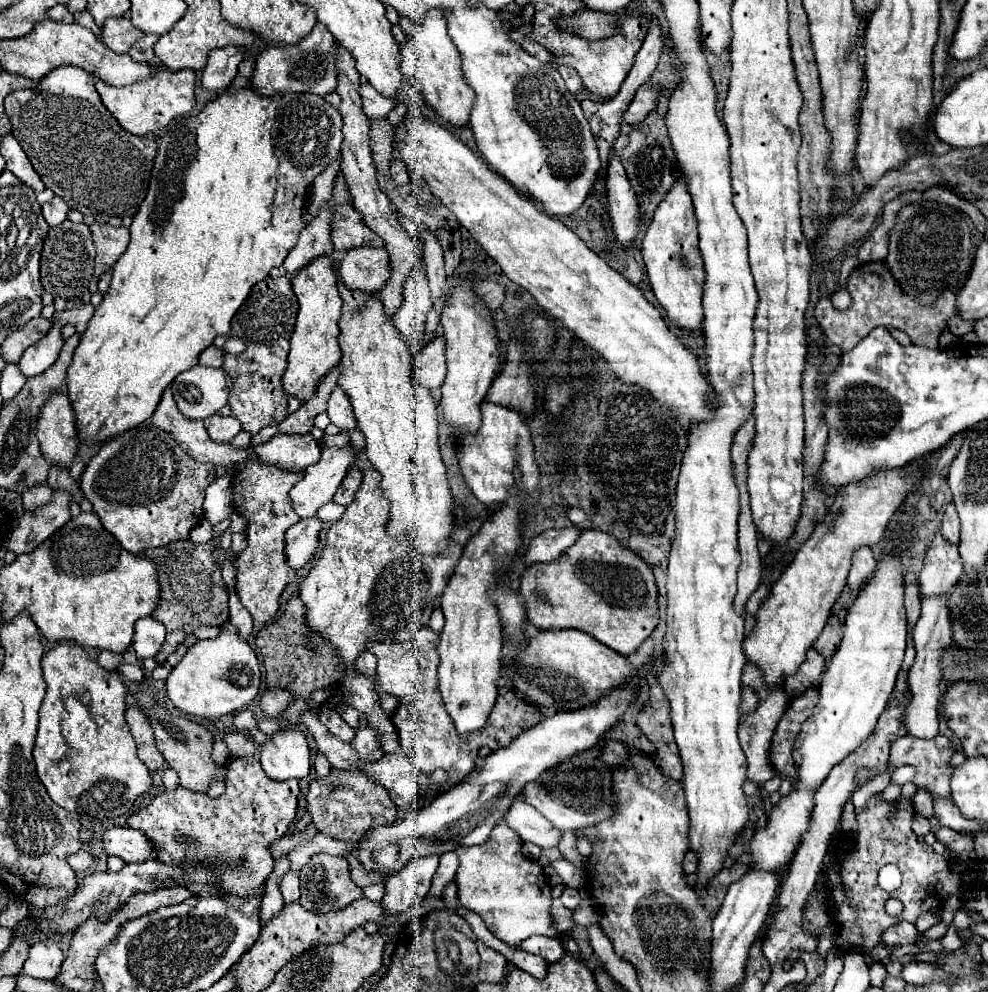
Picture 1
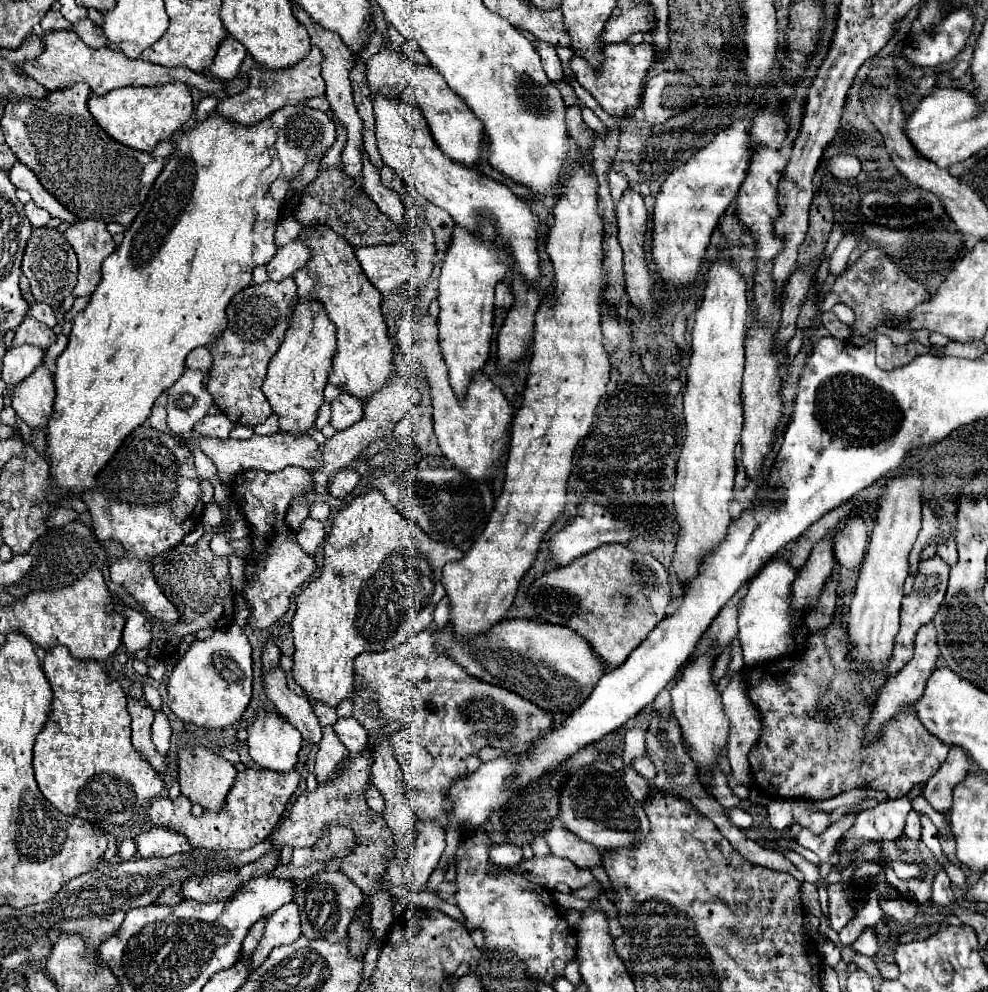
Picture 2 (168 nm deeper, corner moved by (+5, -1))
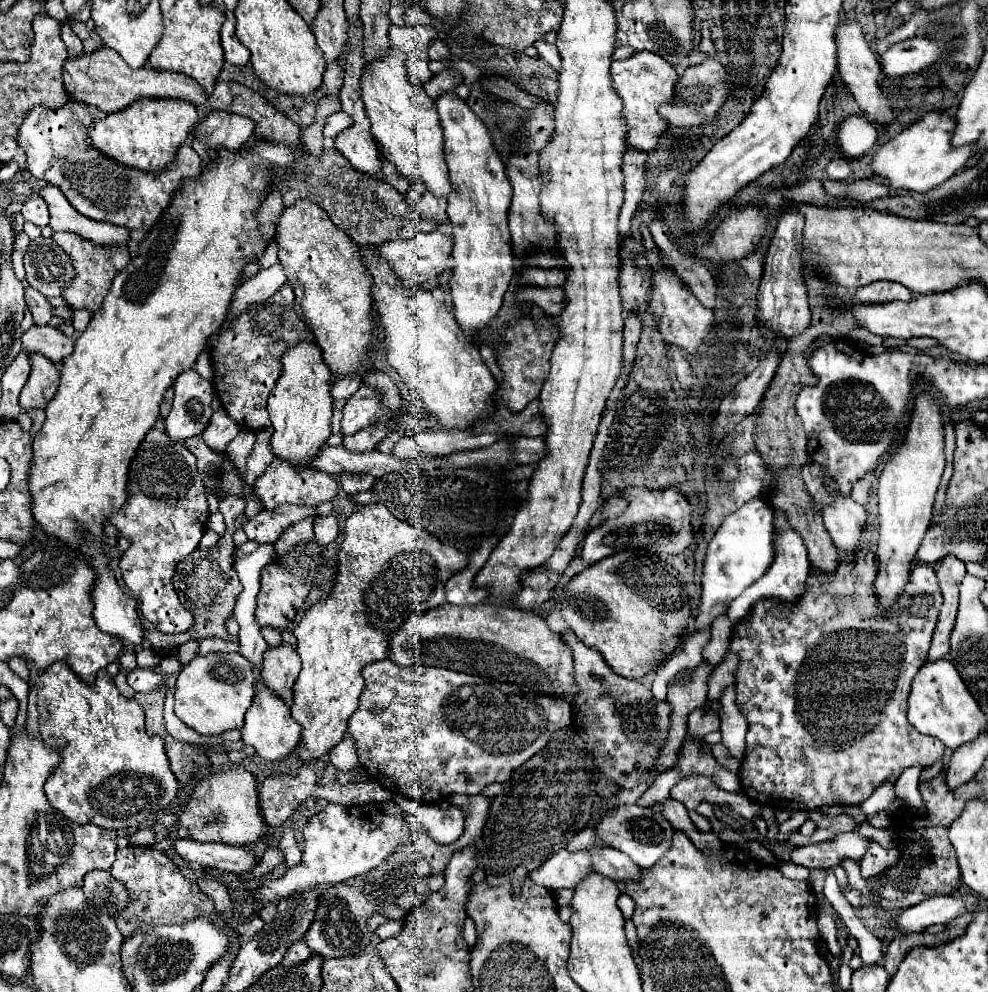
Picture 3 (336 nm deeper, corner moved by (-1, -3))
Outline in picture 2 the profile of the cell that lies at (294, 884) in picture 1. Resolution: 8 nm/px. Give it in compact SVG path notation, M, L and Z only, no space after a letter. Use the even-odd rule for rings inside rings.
M296 902L280 906L276 912L272 912L266 918L266 932L264 932L264 938L260 940L258 948L252 954L248 976L256 970L256 966L260 966L264 962L264 958L270 954L272 948L292 944L298 936L300 936L300 918L298 918Z

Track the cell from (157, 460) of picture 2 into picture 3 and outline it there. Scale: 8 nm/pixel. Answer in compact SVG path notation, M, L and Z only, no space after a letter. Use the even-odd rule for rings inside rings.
M152 428L132 460L128 494L128 504L110 516L110 522L122 536L132 540L132 546L120 560L124 582L142 602L142 616L160 632L186 632L192 628L194 618L178 600L172 576L176 564L196 550L210 516L204 482L196 470L196 458L184 444L170 440L164 428Z

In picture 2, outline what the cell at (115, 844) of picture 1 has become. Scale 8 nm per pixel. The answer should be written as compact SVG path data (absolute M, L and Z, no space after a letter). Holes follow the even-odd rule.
M154 828L142 832L134 838L136 856L138 858L156 858L156 856L172 856L176 852L190 850L186 838L182 834L174 834L166 828Z

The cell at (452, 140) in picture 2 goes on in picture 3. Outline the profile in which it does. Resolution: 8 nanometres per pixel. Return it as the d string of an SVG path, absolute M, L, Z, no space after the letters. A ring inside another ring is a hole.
M446 92L436 100L436 108L444 130L448 176L454 188L454 192L448 196L448 218L454 234L450 294L454 300L454 316L458 326L464 334L472 336L496 316L514 276L514 256L508 232L512 188L486 126L468 108L468 104L456 94Z

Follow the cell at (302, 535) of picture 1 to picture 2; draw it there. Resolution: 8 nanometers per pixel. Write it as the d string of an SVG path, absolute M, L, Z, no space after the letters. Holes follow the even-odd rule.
M306 518L300 526L300 530L296 532L296 542L298 546L302 546L302 550L306 550L306 554L314 554L316 548L322 544L324 540L324 526L322 522L314 520L314 518Z

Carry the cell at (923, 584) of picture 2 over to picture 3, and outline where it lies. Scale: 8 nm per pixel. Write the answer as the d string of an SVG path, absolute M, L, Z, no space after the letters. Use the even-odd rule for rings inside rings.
M860 548L858 552L854 552L854 556L850 560L840 560L838 568L834 572L820 572L810 566L806 590L796 602L758 600L752 606L750 616L746 616L738 624L734 624L734 634L730 638L730 650L738 656L736 704L748 720L746 754L744 754L744 760L740 762L738 778L740 778L742 792L752 802L768 806L772 810L792 810L792 812L794 810L800 810L800 812L816 810L816 808L822 808L824 804L844 804L844 806L854 804L854 806L858 806L876 790L876 786L884 778L888 778L888 776L898 778L902 774L902 770L906 770L908 766L912 766L916 762L926 768L926 766L932 766L934 762L942 760L944 744L940 744L940 740L936 740L932 736L920 734L906 718L906 708L908 708L906 700L910 694L910 684L912 684L912 678L916 676L916 672L920 670L920 666L928 658L932 632L936 628L938 612L942 606L942 594L940 594L940 586L936 580L936 572L932 570L930 564L914 564L912 576L910 576L904 592L900 594L900 604L896 604L896 612L892 612L892 616L876 616L874 580L876 580L876 554L870 548Z

